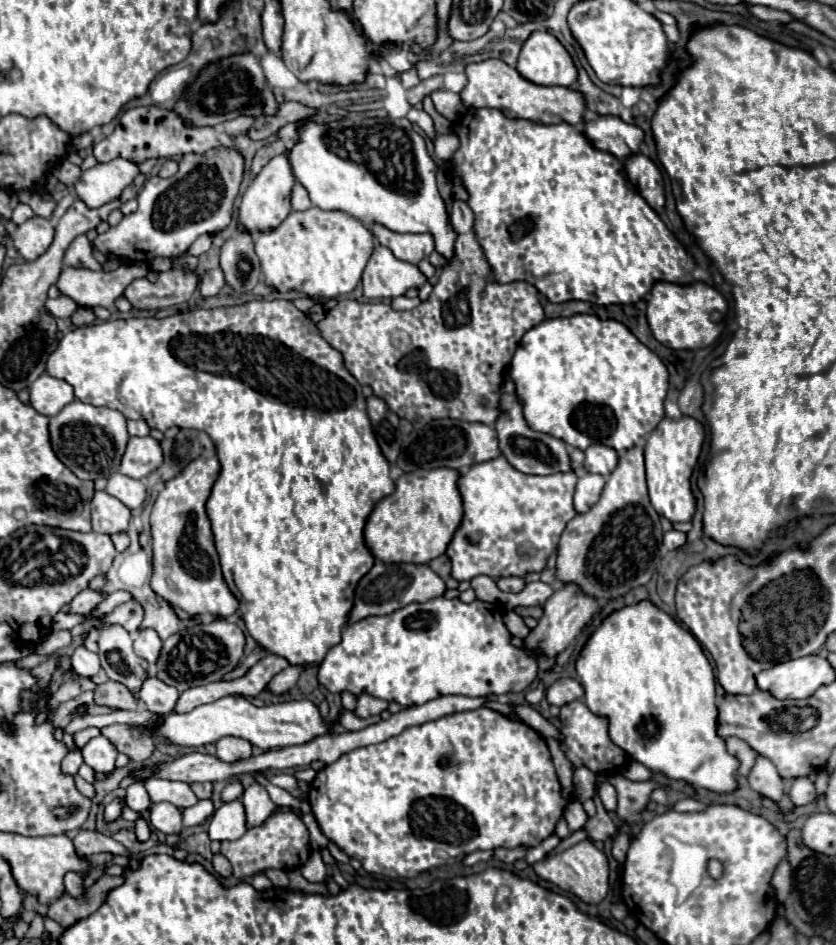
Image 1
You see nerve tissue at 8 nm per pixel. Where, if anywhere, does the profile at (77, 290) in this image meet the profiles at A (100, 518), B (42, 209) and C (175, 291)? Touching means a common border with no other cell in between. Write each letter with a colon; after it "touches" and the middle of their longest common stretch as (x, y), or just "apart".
A: apart
B: apart
C: touches (131, 282)

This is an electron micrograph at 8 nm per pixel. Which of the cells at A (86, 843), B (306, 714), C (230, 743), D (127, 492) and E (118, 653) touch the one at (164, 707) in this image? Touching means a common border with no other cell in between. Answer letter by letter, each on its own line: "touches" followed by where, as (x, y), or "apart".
A: apart
B: touches (166, 713)
C: apart
D: apart
E: touches (142, 683)

